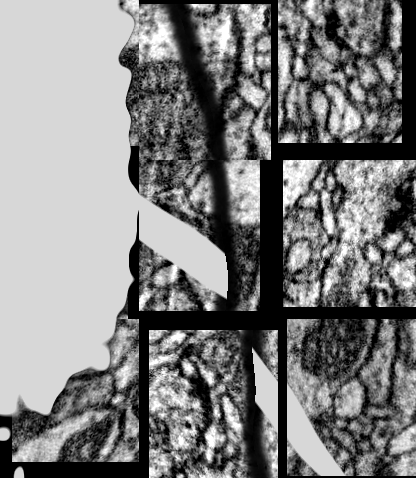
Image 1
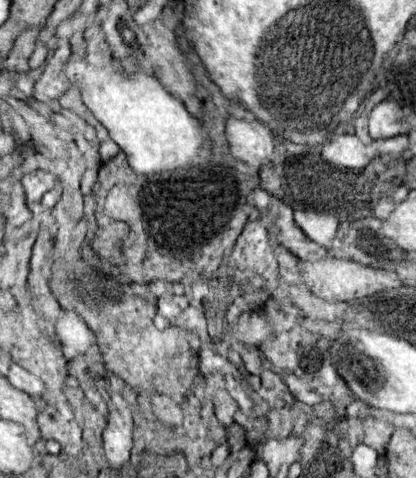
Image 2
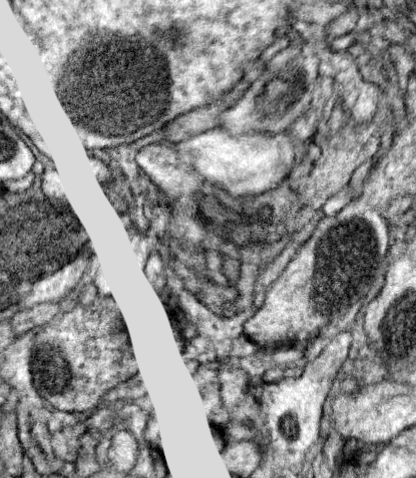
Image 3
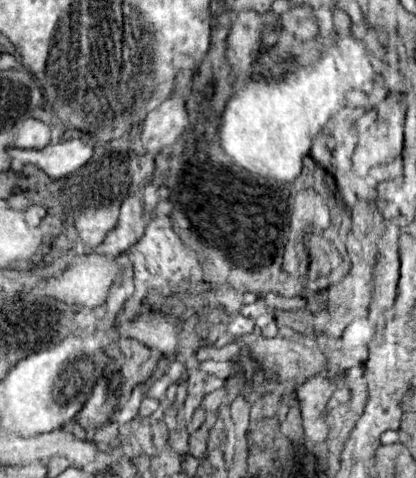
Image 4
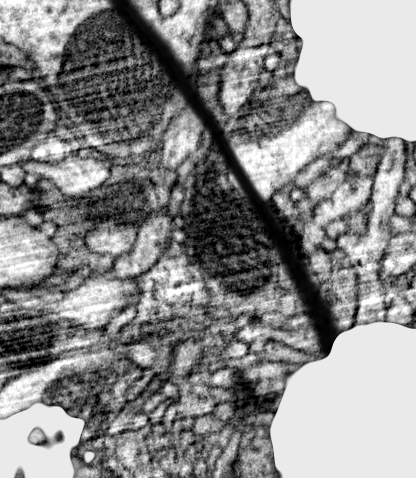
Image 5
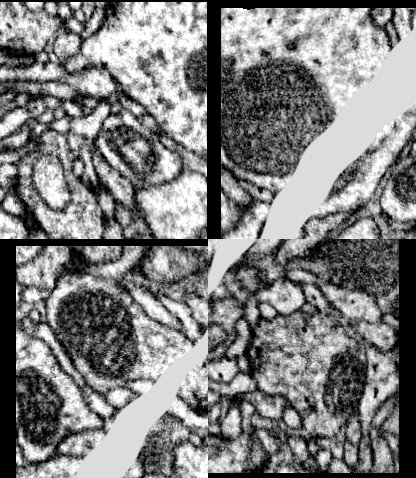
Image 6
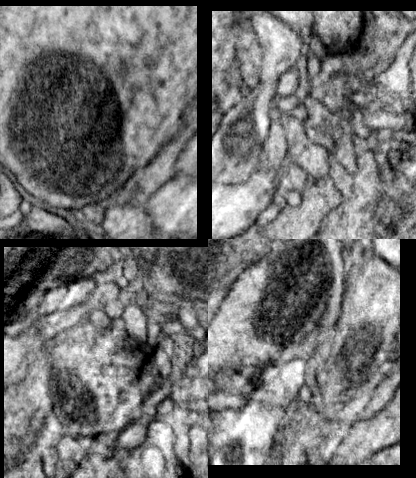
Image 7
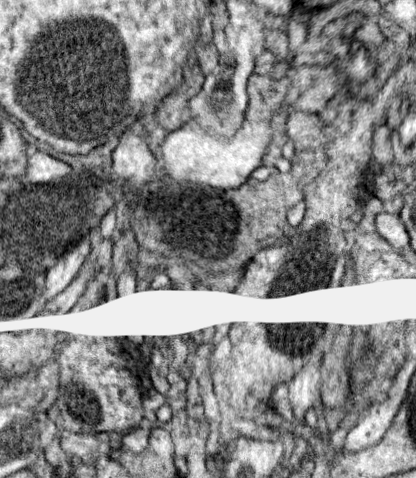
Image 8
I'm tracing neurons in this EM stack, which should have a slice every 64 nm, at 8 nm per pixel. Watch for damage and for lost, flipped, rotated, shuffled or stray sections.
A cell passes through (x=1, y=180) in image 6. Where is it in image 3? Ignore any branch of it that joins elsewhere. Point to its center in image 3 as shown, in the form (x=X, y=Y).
(x=403, y=59)

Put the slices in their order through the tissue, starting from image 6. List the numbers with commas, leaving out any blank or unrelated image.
6, 3, 7, 8, 1, 2, 4, 5

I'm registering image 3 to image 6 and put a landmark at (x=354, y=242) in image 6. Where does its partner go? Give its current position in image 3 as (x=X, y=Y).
(x=39, y=217)

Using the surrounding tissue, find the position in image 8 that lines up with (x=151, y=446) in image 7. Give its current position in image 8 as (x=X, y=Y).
(x=152, y=453)

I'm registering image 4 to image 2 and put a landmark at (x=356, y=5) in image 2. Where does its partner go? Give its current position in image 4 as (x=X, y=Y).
(x=63, y=21)

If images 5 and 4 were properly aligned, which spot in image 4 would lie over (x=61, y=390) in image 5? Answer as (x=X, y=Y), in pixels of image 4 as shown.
(x=72, y=371)

